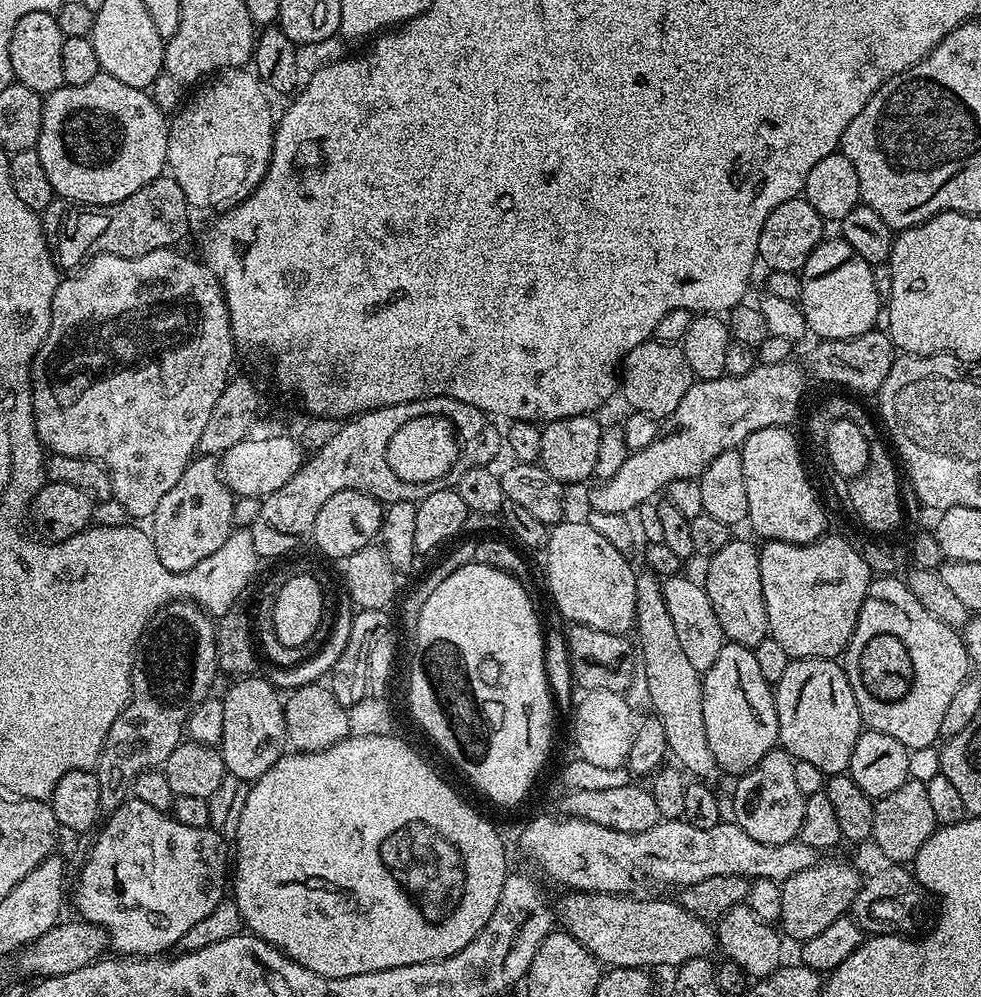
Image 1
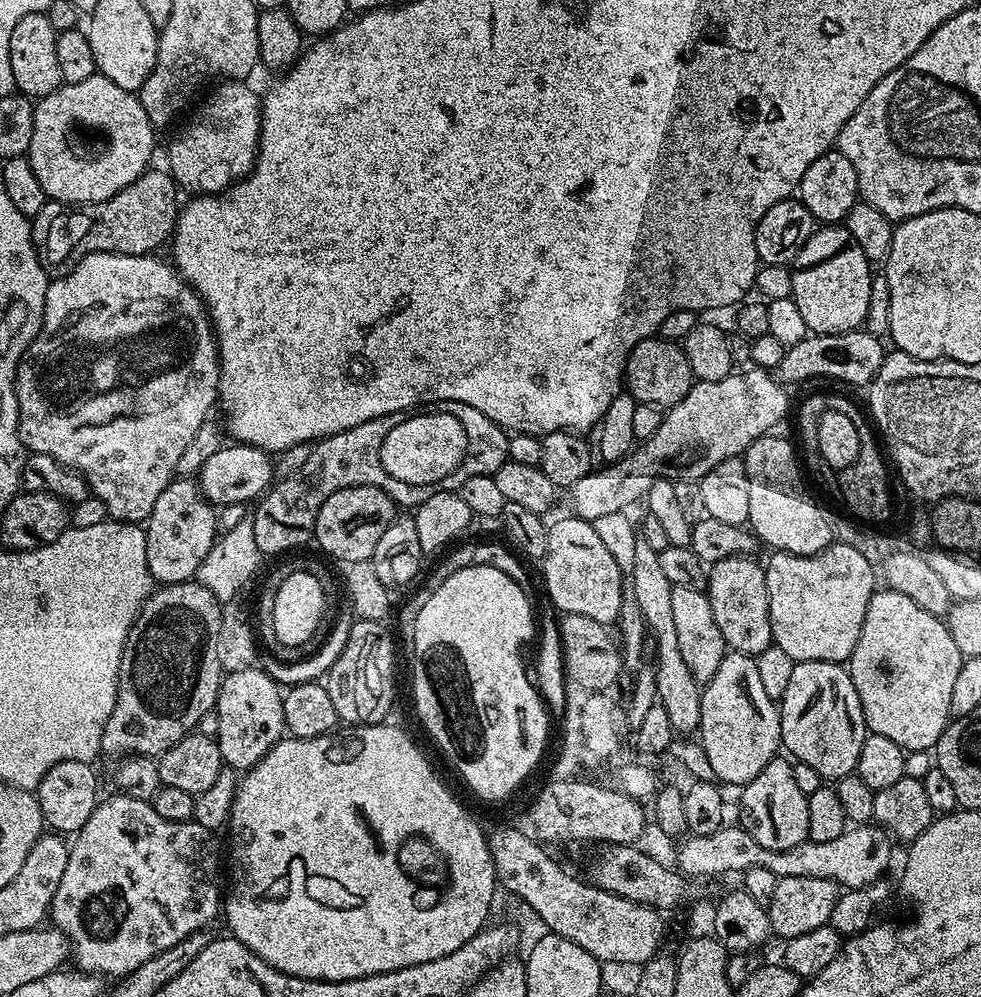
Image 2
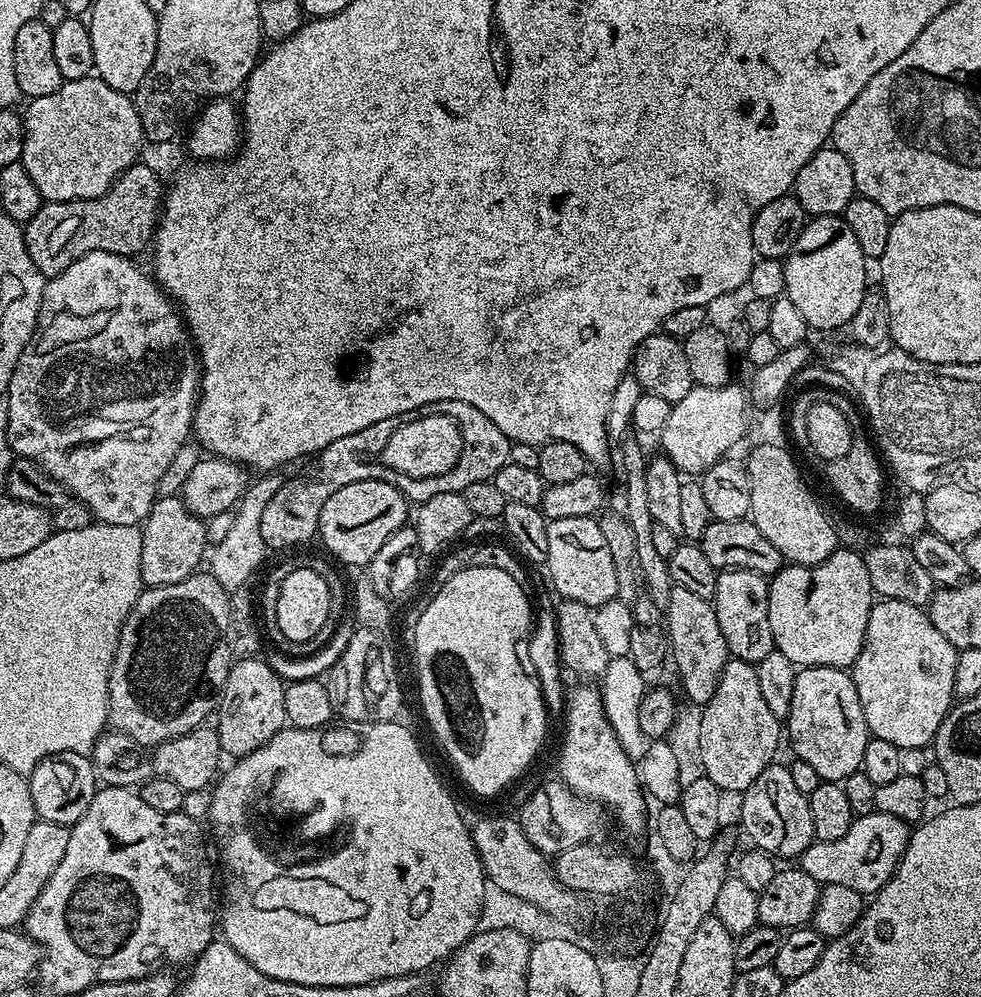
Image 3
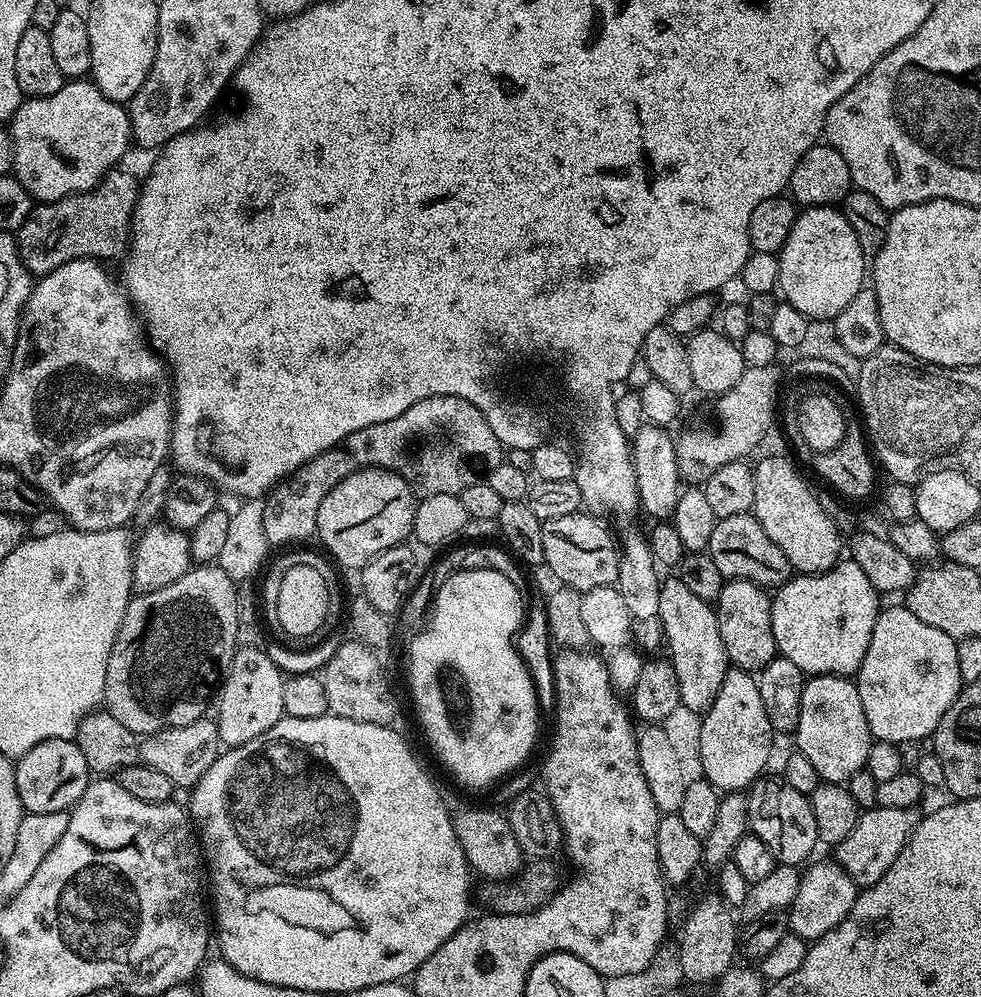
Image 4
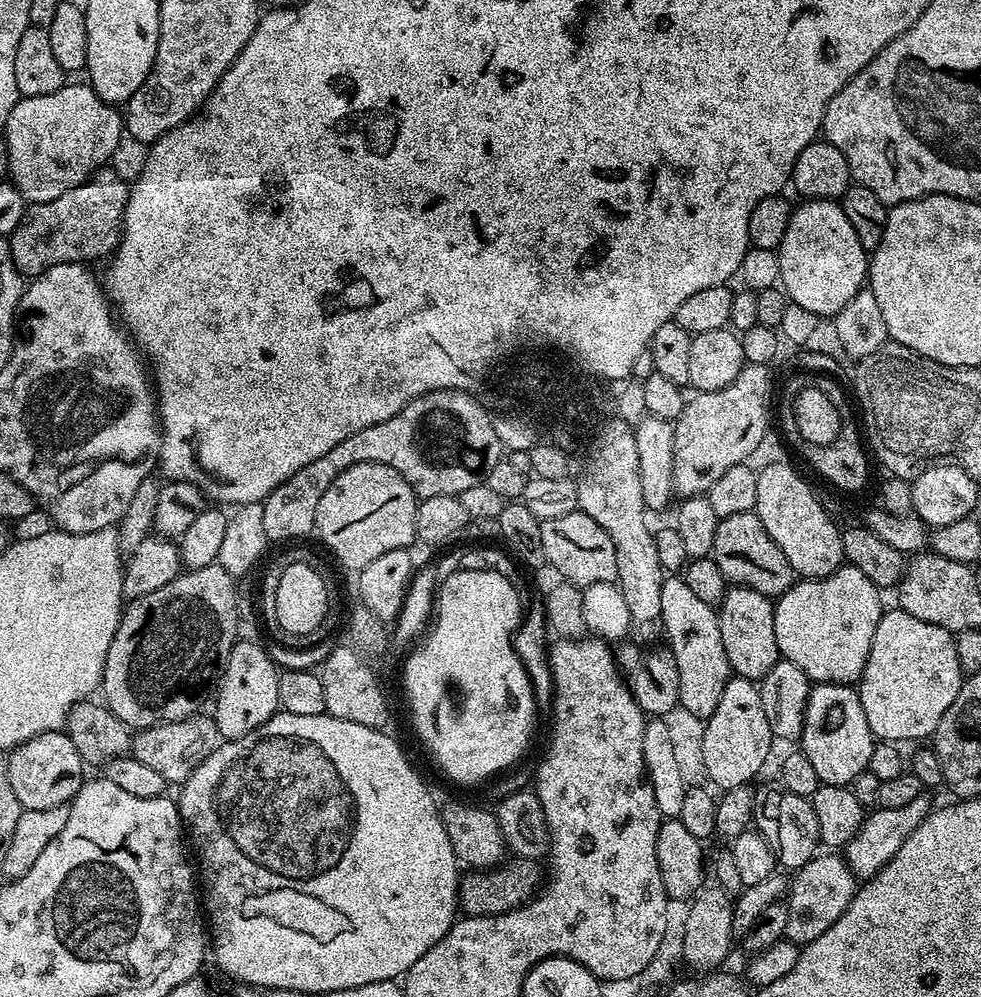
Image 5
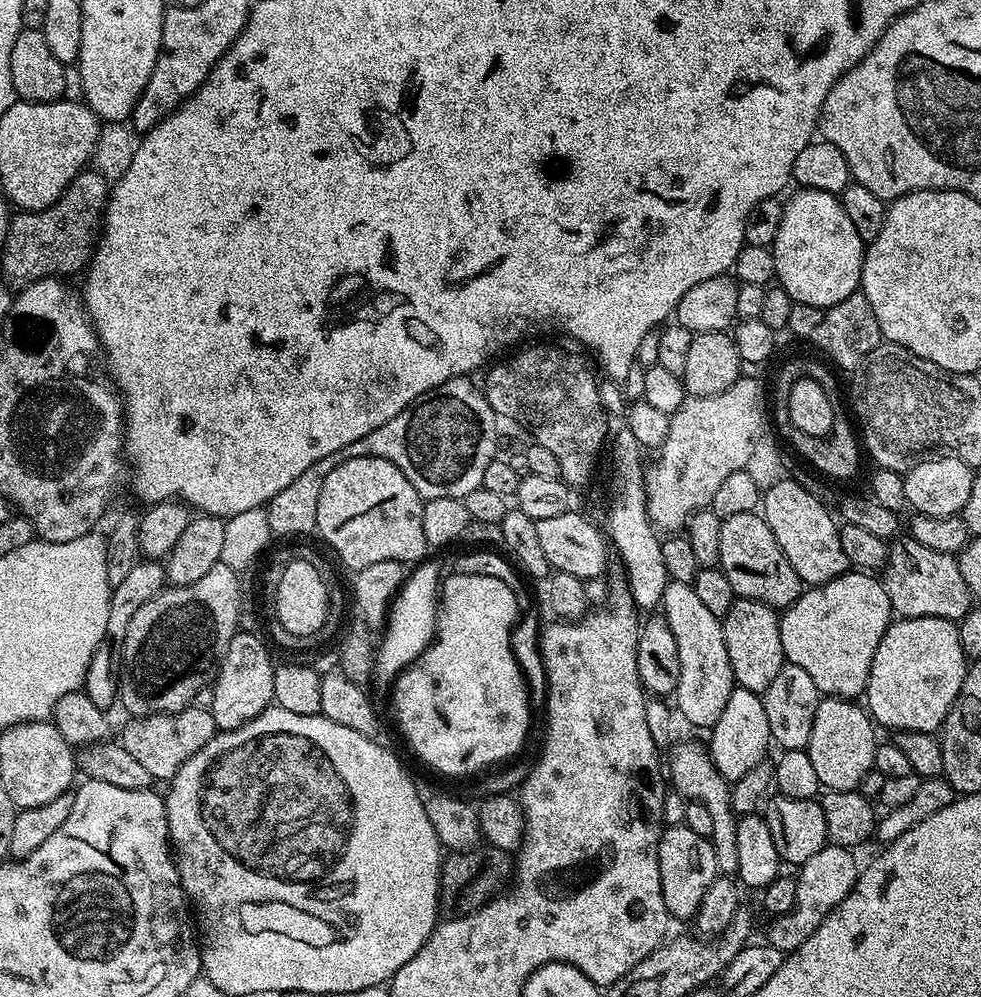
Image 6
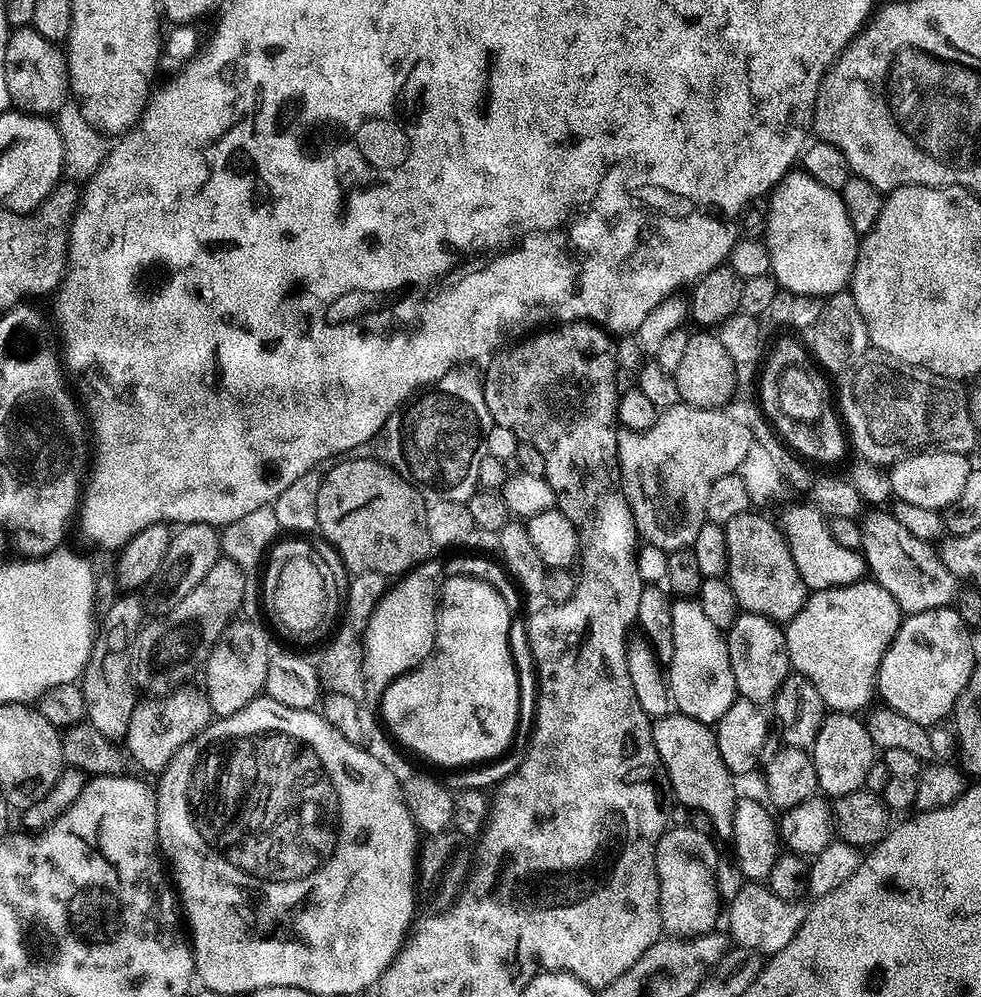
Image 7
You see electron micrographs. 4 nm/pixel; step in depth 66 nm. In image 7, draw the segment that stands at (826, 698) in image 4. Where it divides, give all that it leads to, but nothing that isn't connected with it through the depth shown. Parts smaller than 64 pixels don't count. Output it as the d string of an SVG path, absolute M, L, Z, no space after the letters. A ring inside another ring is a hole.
M829 711L818 730L818 738L812 743L810 755L814 762L814 770L818 774L819 791L825 797L835 798L846 794L854 794L864 788L866 773L870 771L872 764L877 763L878 749L875 742L870 738L867 723L859 715L850 712Z

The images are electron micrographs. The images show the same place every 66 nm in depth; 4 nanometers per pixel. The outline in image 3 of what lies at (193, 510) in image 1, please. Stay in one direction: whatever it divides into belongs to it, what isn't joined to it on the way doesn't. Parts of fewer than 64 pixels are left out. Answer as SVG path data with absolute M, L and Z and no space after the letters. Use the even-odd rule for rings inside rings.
M179 495L159 497L142 525L141 581L149 588L161 588L193 575L201 567L200 559L205 559L204 544L208 543L205 521L195 516Z

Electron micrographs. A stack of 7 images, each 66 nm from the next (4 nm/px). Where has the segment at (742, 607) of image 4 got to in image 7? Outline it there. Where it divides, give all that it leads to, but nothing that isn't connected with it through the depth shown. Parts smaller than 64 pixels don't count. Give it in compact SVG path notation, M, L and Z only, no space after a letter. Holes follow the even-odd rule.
M741 611L736 621L727 628L726 639L730 650L730 670L734 670L739 699L761 706L771 705L782 682L793 671L790 654L786 650L784 628L762 614Z

